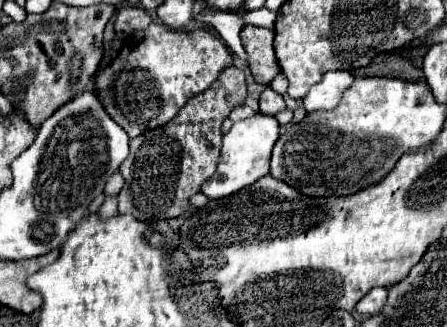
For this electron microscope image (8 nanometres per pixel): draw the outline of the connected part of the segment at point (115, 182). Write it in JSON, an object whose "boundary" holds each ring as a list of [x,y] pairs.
{"boundary":[[[114,173],[114,175],[108,179],[106,187],[104,187],[104,195],[118,195],[120,189],[122,189],[122,185],[124,185],[122,175],[120,175],[120,173]]]}

